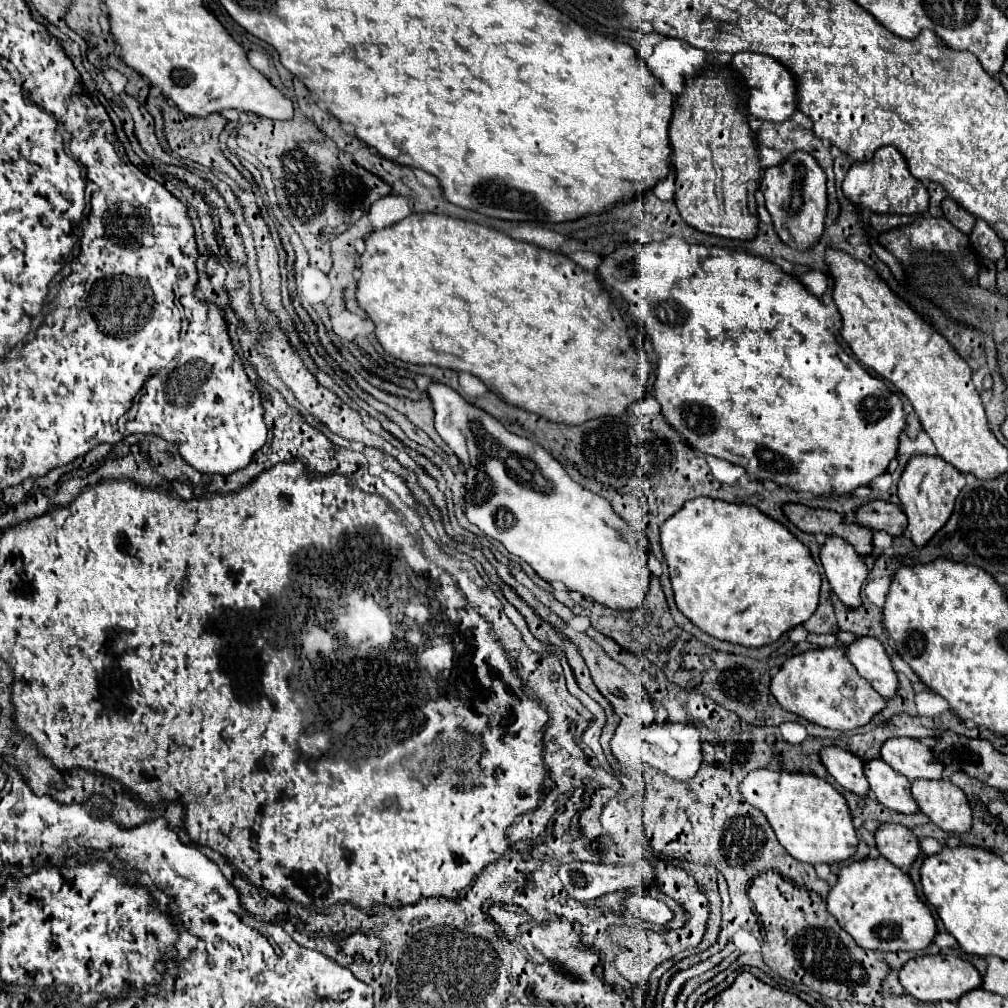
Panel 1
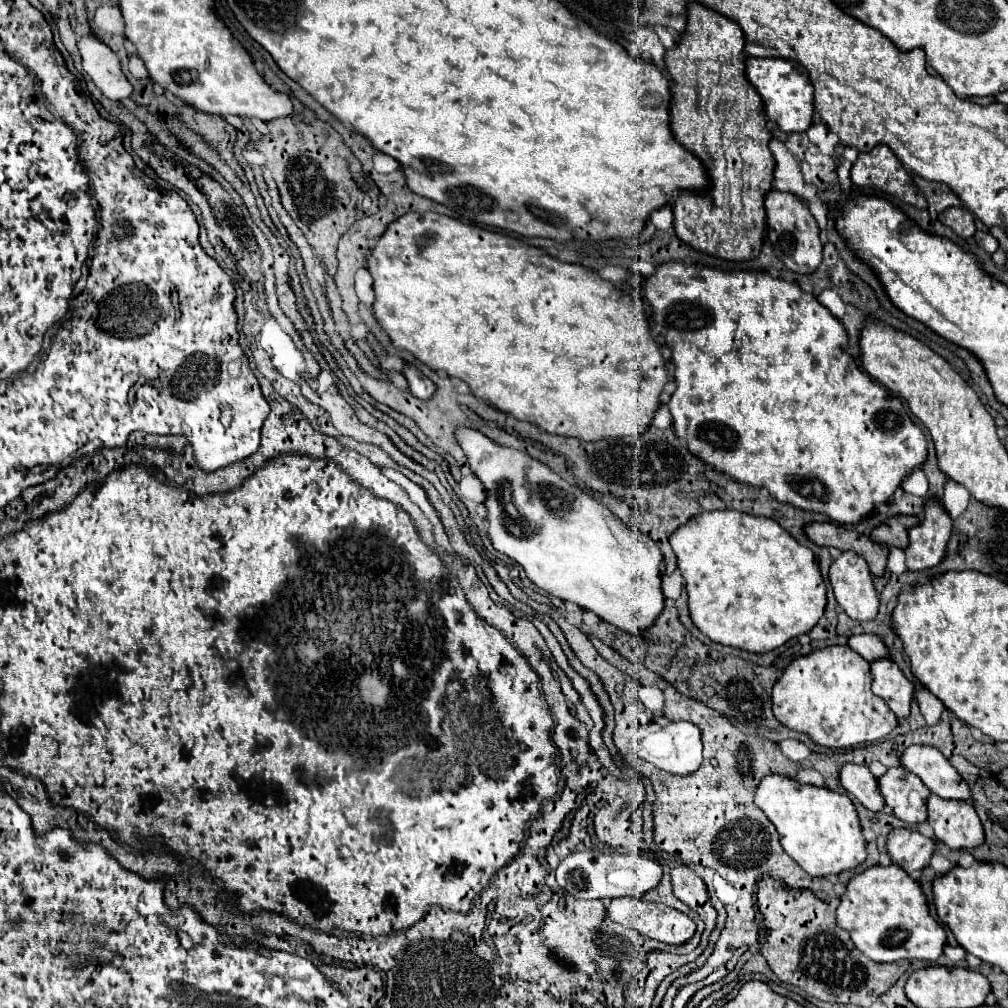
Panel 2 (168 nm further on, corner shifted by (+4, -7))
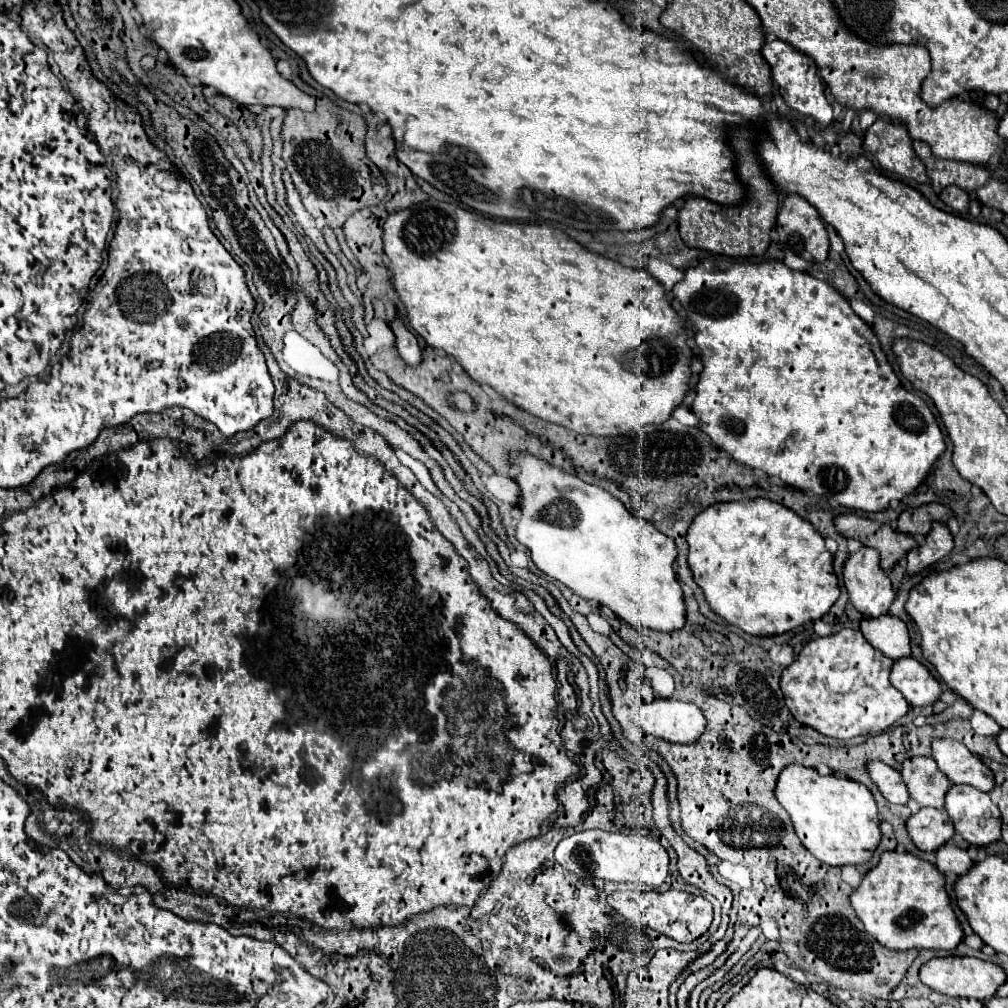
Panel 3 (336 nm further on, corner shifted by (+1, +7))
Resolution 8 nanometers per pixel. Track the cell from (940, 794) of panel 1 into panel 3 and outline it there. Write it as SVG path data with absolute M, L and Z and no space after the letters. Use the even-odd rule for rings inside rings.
M951 786L945 796L945 810L953 820L955 832L961 834L969 844L987 846L1001 838L1001 814L987 792L981 792L973 786Z

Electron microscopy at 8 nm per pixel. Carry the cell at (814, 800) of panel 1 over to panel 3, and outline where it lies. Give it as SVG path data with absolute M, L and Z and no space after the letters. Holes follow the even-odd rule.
M789 764L777 778L775 798L789 812L801 844L829 866L863 864L871 858L881 840L875 800L861 782L831 774L821 776L813 768Z

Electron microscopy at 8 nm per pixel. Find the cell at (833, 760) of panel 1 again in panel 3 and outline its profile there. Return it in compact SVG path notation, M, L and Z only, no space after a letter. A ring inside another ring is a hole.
M871 760L871 762L867 762L867 774L875 782L875 786L879 788L883 798L889 800L891 804L905 804L909 800L901 774L895 768L891 768L883 762Z

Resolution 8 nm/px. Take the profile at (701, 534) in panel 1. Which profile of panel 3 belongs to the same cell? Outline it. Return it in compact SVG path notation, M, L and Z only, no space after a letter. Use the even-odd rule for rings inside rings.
M765 498L715 502L693 520L685 538L689 544L687 562L707 604L715 614L747 634L775 636L789 632L821 618L839 598L837 576L833 574L833 556L825 550L823 538L809 522L777 502Z

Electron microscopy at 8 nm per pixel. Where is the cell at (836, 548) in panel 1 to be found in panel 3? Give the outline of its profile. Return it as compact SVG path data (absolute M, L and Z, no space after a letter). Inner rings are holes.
M861 546L857 552L851 552L843 564L843 582L845 582L845 588L849 592L849 602L865 616L881 616L881 614L887 614L889 606L891 606L891 600L895 596L893 588L891 588L891 582L885 574L885 570L879 566L879 552L875 548L869 548L869 546Z

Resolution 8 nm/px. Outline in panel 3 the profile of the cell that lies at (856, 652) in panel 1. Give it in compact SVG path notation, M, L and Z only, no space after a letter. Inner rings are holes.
M905 656L895 660L895 664L891 666L889 680L911 706L927 706L939 700L939 682L915 658Z

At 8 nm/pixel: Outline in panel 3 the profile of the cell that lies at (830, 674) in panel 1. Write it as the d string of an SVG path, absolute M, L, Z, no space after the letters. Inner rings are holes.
M845 628L837 634L815 638L781 674L781 692L793 718L817 732L849 740L863 734L879 734L903 718L909 704L889 682L893 660L869 646L859 630Z

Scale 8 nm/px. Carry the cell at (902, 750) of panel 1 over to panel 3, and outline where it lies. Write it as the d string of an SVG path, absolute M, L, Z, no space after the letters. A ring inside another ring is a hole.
M933 738L931 756L937 762L939 770L953 784L969 784L983 792L989 792L993 788L993 772L961 742L949 738Z

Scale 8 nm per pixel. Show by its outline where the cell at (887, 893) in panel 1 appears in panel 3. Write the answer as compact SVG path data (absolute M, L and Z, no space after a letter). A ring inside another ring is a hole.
M883 852L875 868L871 868L861 884L851 894L851 906L857 912L857 918L863 922L865 930L889 950L909 950L909 948L933 948L933 950L953 950L961 938L963 930L957 922L957 916L951 908L951 900L945 892L943 874L927 860L917 858L909 852Z

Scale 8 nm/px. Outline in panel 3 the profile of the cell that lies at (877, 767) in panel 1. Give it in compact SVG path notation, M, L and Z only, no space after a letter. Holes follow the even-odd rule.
M907 758L899 768L909 796L921 806L943 808L945 792L951 786L947 776L937 768L933 758Z

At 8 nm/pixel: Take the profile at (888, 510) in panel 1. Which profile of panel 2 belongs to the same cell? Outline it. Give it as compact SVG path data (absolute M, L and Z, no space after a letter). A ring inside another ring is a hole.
M894 516L872 532L872 540L904 550L908 546L908 530L918 522L918 516Z

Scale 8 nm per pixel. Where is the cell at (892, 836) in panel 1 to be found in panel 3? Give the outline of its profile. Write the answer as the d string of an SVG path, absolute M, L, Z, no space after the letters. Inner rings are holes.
M921 808L907 820L907 834L919 850L935 852L955 834L955 828L945 810Z

